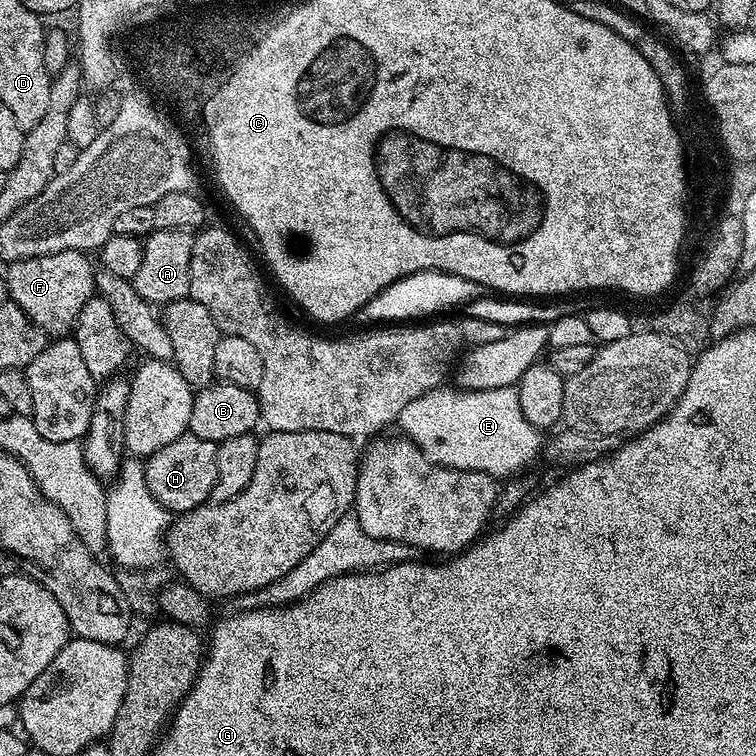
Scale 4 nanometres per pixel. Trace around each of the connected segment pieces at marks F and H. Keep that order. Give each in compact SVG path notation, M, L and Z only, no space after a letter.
M74 249L51 252L25 260L14 260L7 265L7 299L17 304L33 322L52 338L64 338L75 329L82 306L93 299L96 287L96 272L84 252Z
M191 434L179 436L174 442L162 446L153 456L143 461L144 477L150 494L170 514L189 512L209 503L216 485L217 441L203 440Z

